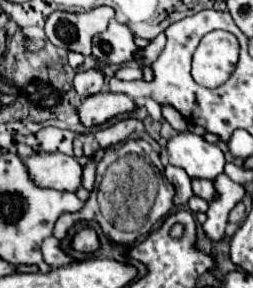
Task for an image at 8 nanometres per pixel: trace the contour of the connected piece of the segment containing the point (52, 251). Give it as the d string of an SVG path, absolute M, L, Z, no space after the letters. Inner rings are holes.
M47 237L41 245L41 253L43 253L43 259L47 265L51 267L63 267L67 263L71 263L71 257L67 257L63 251L61 251L61 245L59 245L59 239L57 237Z

